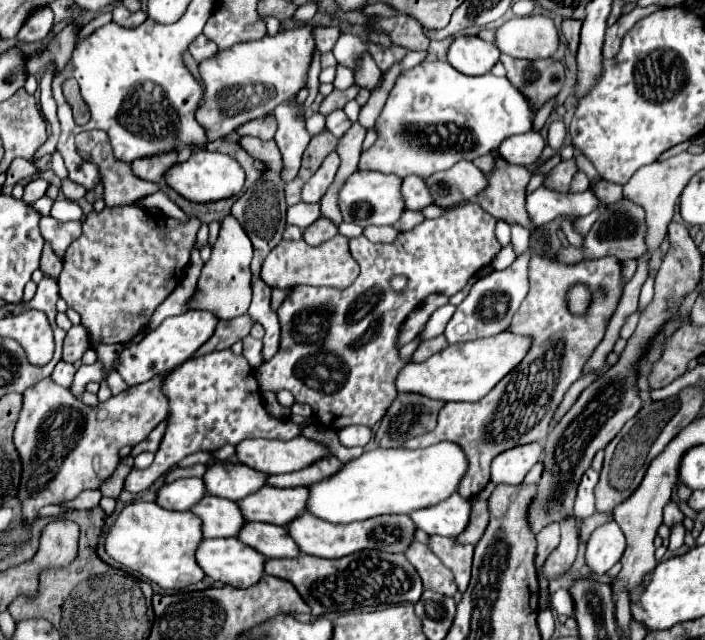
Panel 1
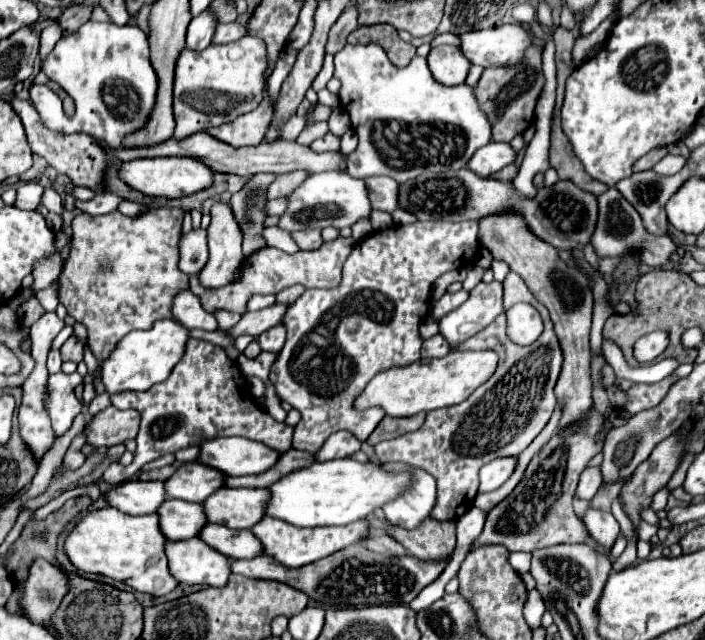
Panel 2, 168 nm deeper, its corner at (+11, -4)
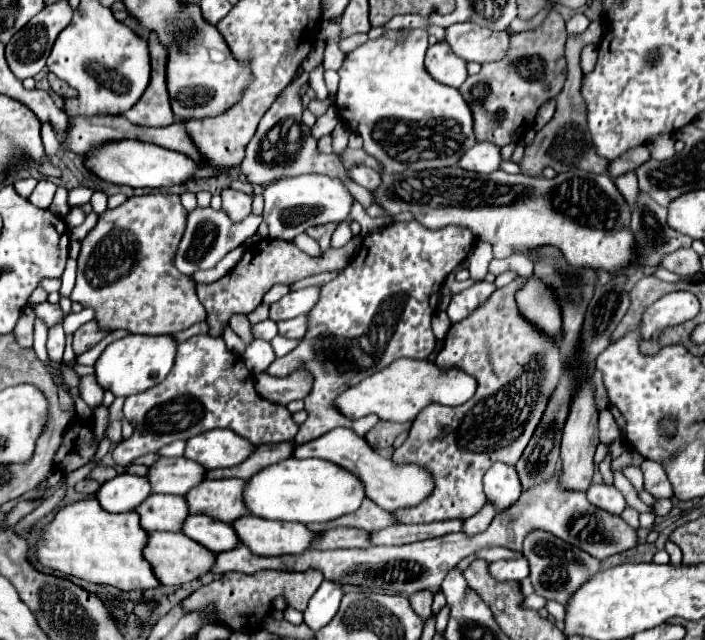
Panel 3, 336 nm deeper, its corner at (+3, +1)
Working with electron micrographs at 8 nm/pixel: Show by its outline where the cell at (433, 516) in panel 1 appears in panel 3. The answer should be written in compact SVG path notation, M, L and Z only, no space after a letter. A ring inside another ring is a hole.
M332 429L328 431L324 437L318 437L310 443L304 445L296 445L294 449L294 457L298 459L306 459L306 457L318 457L318 459L326 459L332 461L352 473L356 473L356 477L360 477L366 483L366 495L380 505L386 511L398 511L398 509L406 509L406 507L416 507L422 501L426 501L432 495L434 489L434 477L432 473L428 473L428 469L424 469L422 465L412 465L412 463L392 463L392 457L382 457L376 449L372 449L368 445L368 441L356 433L352 433L352 429Z

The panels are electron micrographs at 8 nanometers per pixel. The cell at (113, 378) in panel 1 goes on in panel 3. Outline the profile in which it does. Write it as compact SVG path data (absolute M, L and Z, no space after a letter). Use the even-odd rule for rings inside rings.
M194 335L180 343L174 369L168 377L144 393L126 397L124 417L132 423L134 435L112 451L114 463L120 469L126 469L136 457L156 453L178 439L188 441L210 429L232 429L254 445L294 441L298 433L292 413L284 405L264 401L256 393L254 375L246 369L242 357L234 355L222 337L212 335Z

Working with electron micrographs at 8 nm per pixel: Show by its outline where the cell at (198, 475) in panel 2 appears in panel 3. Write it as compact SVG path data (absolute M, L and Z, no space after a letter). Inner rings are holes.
M186 457L158 459L148 473L148 481L152 485L152 493L172 493L186 495L194 485L204 481L206 469L196 465L196 461L188 461Z

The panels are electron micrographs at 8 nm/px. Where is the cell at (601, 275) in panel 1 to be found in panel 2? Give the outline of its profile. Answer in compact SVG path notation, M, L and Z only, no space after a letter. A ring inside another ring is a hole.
M510 272L504 280L504 310L516 302L526 302L538 310L544 322L544 332L540 338L530 346L516 346L506 336L506 316L500 314L490 326L452 348L494 350L498 354L496 372L484 384L480 384L466 402L450 406L448 410L432 410L426 414L426 422L416 432L380 442L376 446L376 456L380 462L408 462L428 470L436 478L438 496L430 512L430 518L434 520L458 520L474 502L478 492L478 470L496 458L520 456L520 452L530 446L554 412L554 384L560 376L562 350L548 310L536 302L524 280L516 272Z

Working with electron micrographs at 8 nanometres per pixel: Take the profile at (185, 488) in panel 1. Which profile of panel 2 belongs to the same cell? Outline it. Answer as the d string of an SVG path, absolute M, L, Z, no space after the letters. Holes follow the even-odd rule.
M128 480L104 494L108 506L118 508L128 516L154 514L160 502L166 500L162 482L144 482L144 480Z

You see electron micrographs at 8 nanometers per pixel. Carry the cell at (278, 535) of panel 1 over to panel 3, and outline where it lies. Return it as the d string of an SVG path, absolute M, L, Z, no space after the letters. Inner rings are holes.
M192 515L184 521L184 535L190 539L198 541L200 545L212 549L212 551L226 551L234 549L240 545L240 539L236 537L236 531L232 525L214 521L214 517L204 517L204 515Z

